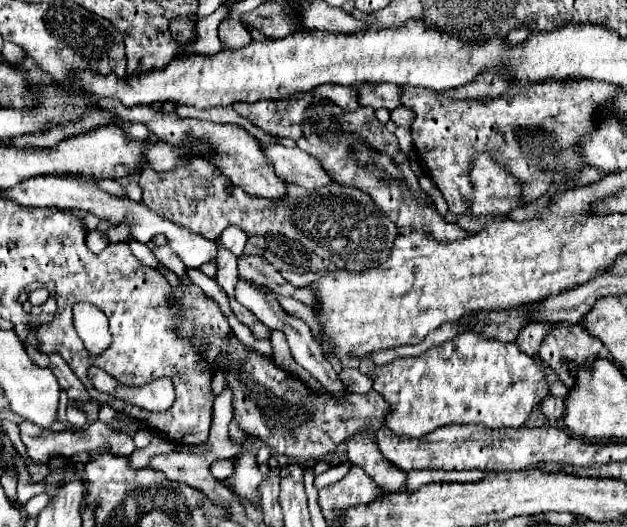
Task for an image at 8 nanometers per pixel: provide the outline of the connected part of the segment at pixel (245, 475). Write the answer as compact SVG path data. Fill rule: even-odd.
M243 450L235 458L235 472L225 480L225 484L233 486L233 490L243 496L245 500L251 500L257 504L257 486L265 478L265 474L259 472L259 466L255 462L253 450Z

